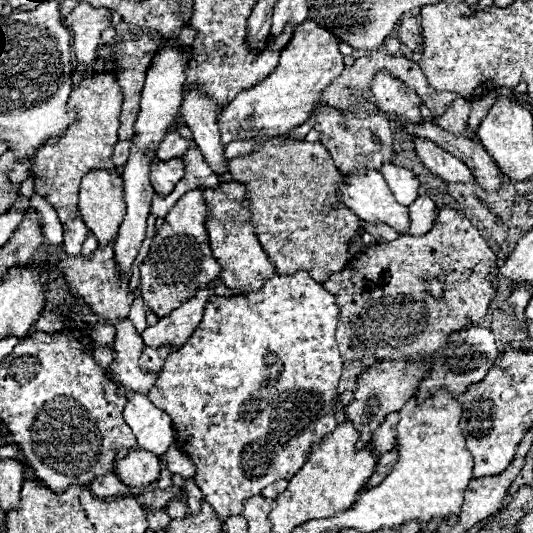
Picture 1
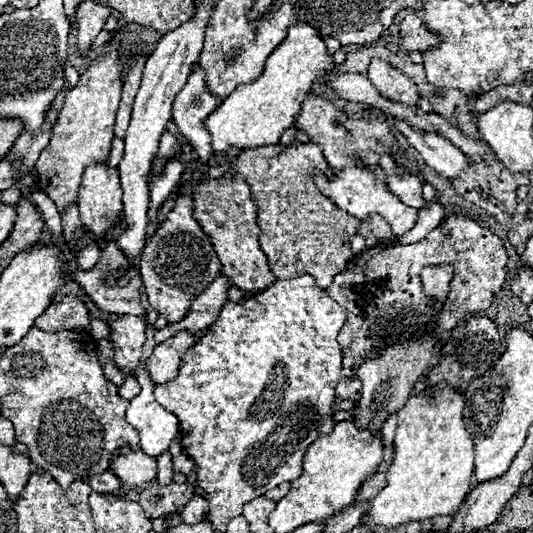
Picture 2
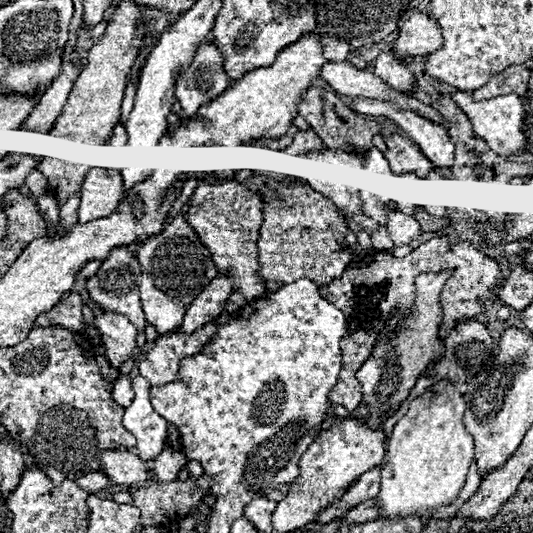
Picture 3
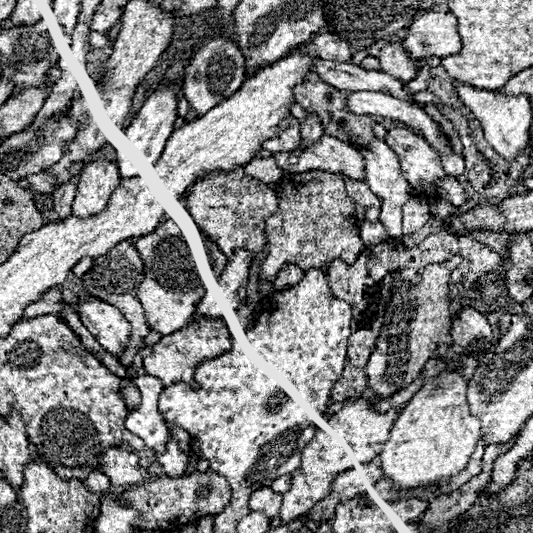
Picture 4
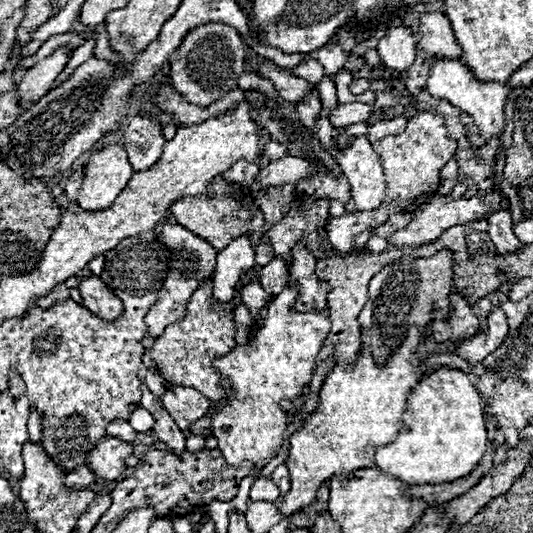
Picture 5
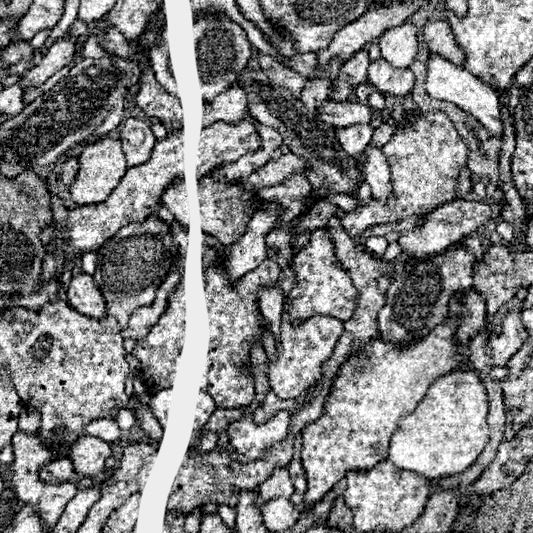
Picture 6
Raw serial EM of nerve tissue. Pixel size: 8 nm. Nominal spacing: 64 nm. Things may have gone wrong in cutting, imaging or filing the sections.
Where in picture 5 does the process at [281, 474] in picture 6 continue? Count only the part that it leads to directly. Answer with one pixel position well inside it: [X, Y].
[264, 489]

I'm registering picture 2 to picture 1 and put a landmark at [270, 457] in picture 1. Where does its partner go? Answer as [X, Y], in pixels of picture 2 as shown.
[271, 460]

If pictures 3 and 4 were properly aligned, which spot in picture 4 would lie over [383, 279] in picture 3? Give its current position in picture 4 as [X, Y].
[393, 268]

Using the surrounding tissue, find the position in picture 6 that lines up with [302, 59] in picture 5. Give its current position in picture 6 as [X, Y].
[308, 60]

